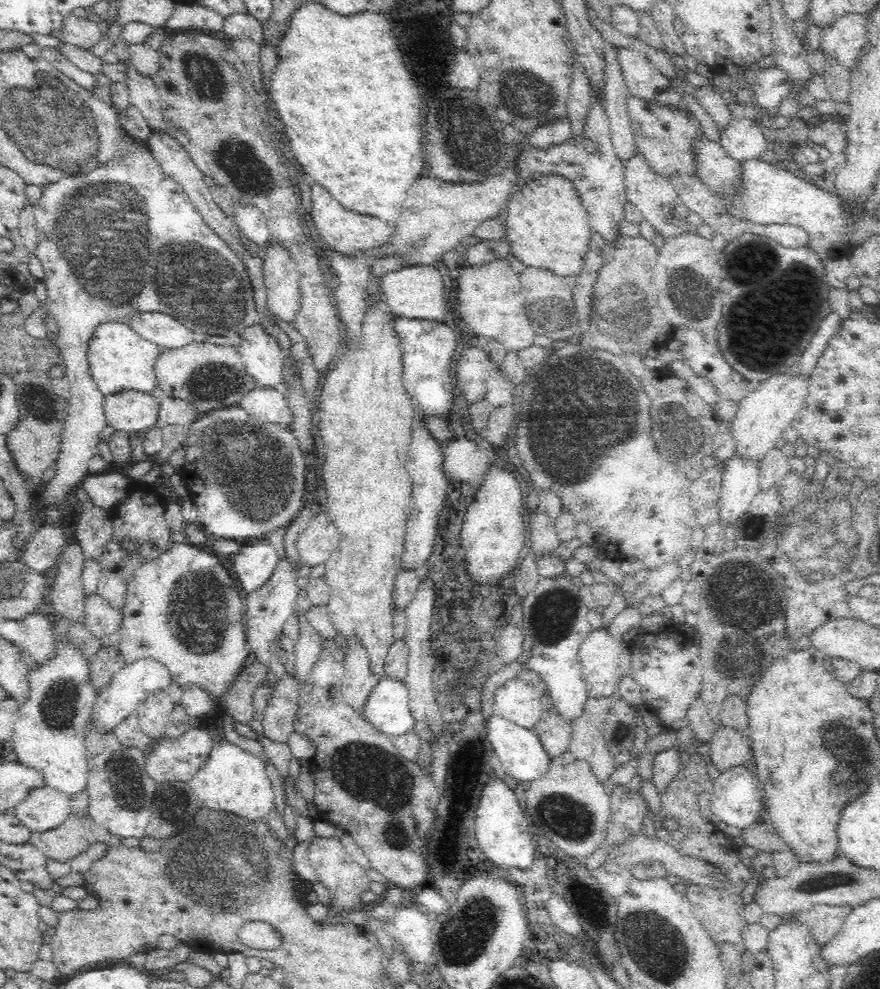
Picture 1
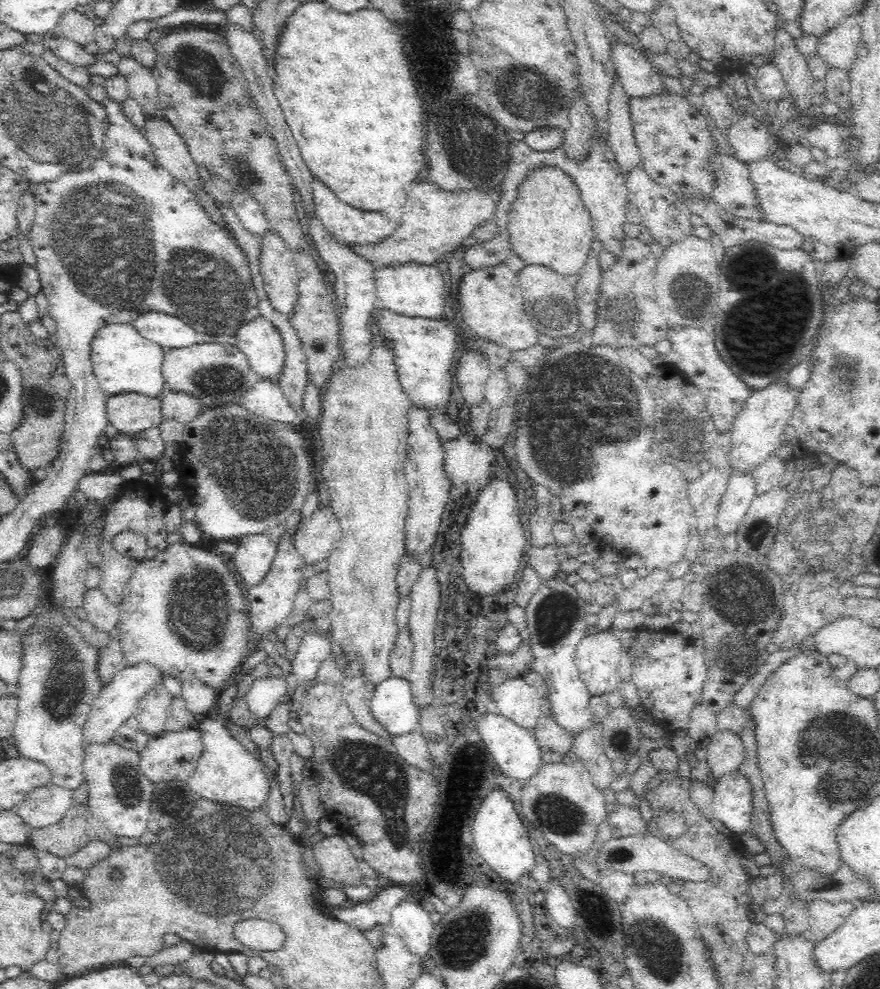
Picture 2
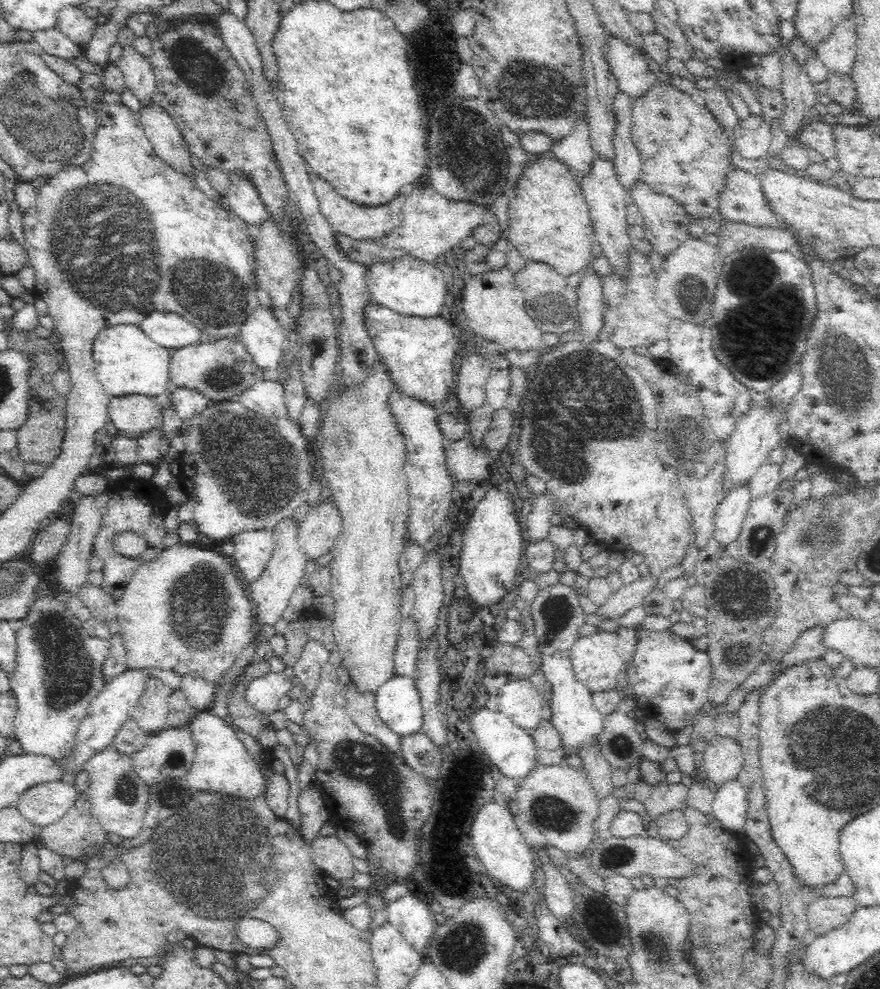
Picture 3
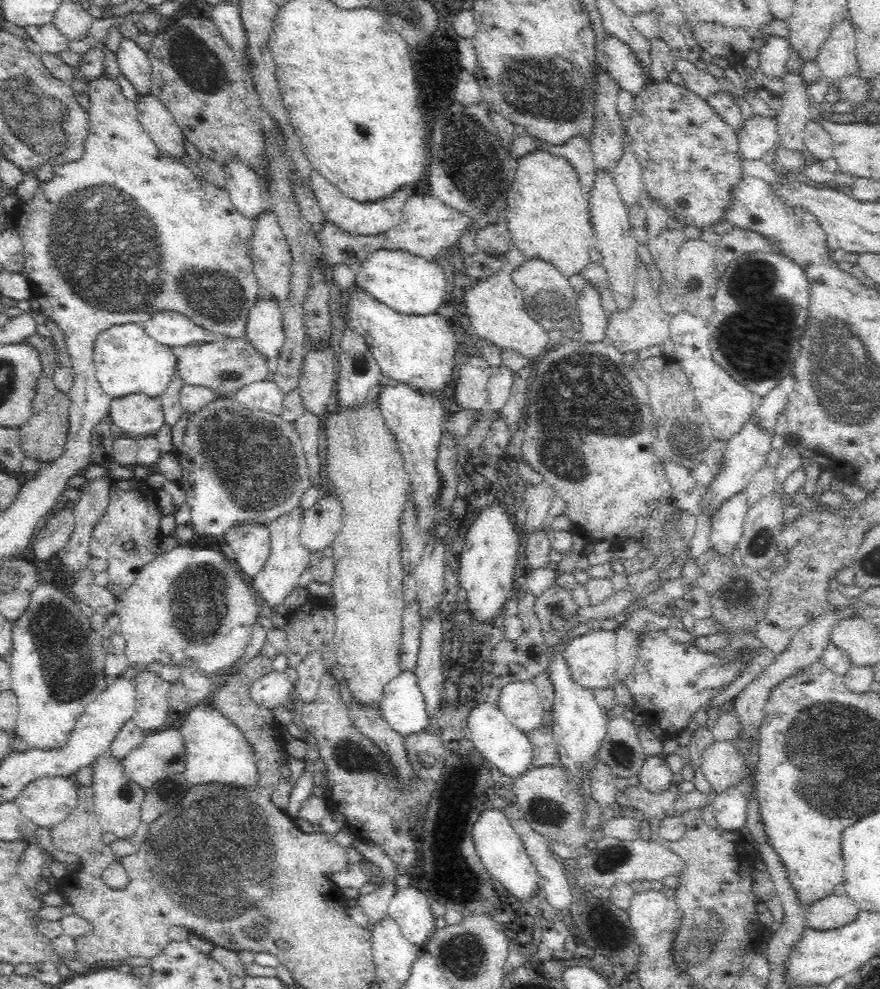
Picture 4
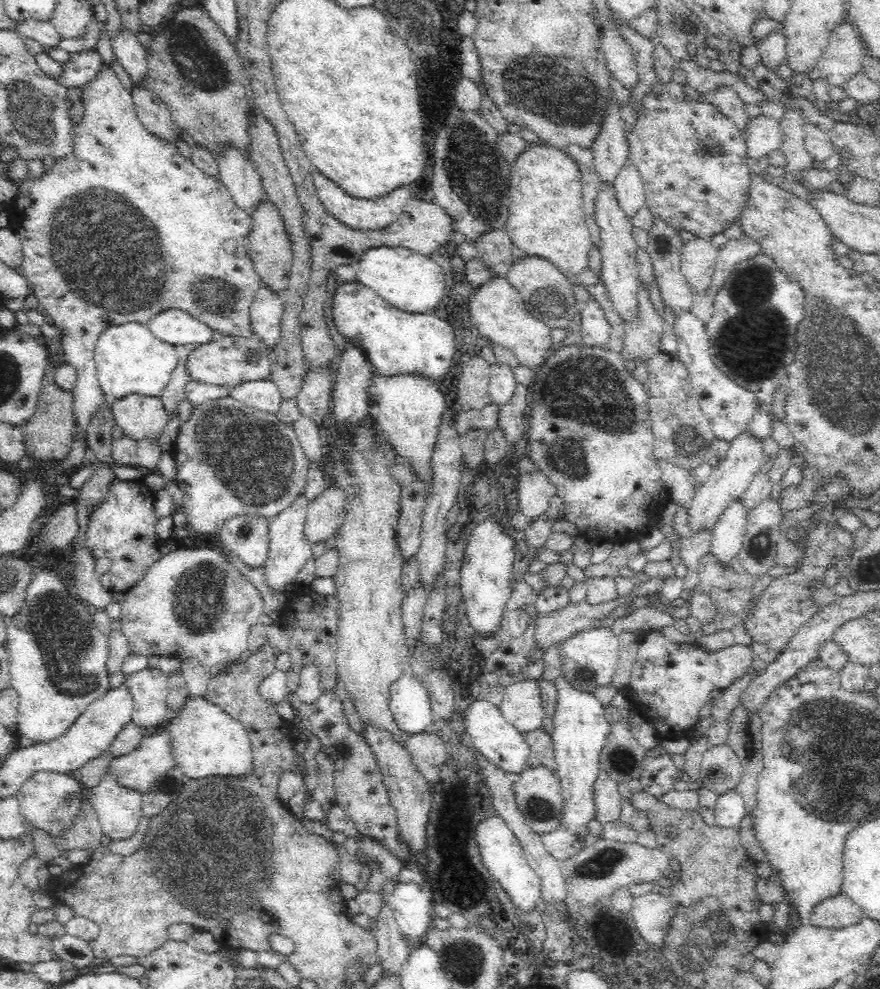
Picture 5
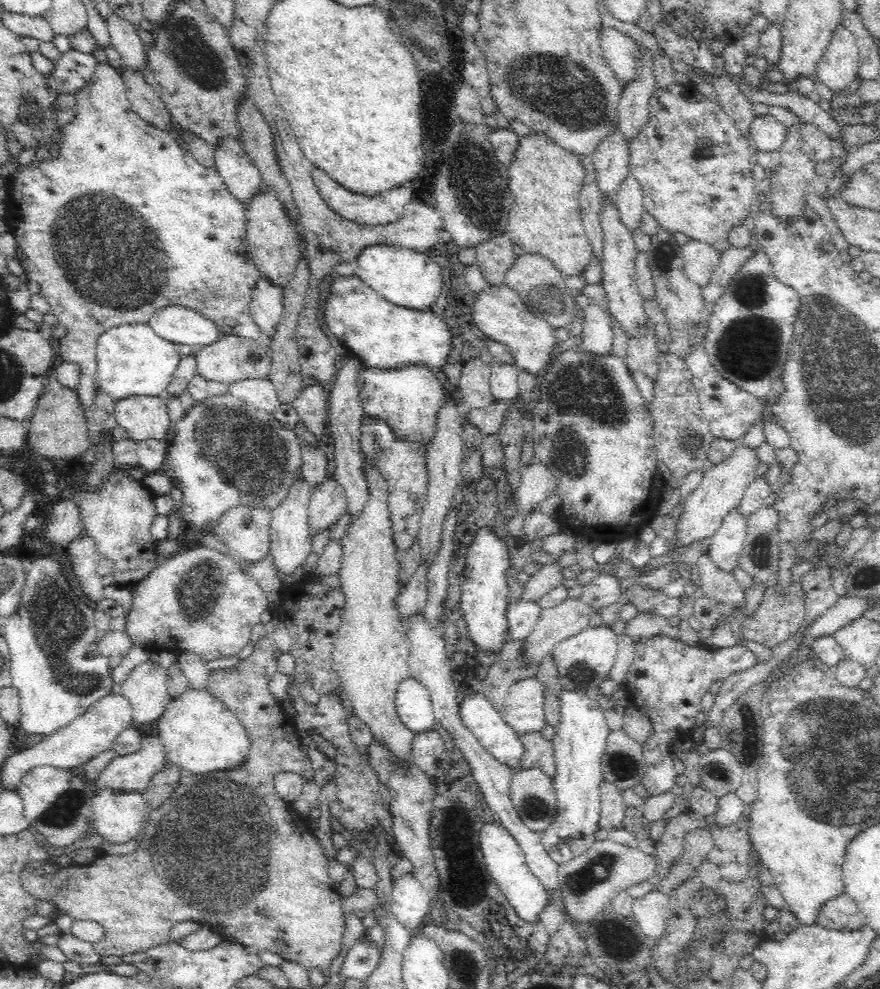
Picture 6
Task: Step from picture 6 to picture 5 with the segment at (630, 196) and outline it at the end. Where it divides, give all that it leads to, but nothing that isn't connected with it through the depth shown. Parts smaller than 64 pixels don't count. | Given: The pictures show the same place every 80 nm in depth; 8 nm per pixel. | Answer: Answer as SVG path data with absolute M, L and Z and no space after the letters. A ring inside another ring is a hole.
M630 156L612 183L616 189L616 198L620 206L631 220L636 211L645 206L645 188L640 178L640 171L636 169L636 165L632 164Z

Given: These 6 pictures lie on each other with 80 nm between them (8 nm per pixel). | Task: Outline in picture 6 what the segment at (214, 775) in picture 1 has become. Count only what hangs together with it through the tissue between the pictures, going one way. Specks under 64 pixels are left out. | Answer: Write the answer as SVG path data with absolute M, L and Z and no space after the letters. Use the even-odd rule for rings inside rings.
M191 687L176 700L168 702L166 711L156 722L157 734L166 749L169 762L179 767L184 774L198 776L210 772L236 771L247 764L250 739L240 720L219 700L210 696L207 690L194 690Z

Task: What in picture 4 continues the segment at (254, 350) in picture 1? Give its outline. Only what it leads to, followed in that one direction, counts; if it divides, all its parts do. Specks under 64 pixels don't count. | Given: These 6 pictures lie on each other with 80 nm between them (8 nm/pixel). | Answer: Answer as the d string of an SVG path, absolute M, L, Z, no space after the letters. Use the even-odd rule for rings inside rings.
M259 297L247 316L244 337L266 361L279 358L280 348L284 346L285 334L280 306L272 298Z

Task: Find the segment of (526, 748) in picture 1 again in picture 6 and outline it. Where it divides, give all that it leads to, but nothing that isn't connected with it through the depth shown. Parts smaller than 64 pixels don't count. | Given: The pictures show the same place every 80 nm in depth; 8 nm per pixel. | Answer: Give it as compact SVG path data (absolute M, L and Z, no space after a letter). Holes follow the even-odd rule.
M477 693L464 698L462 704L459 704L459 715L463 725L477 738L479 745L488 754L514 772L521 770L524 743L520 741L519 734L503 719L502 712L498 712L484 696Z

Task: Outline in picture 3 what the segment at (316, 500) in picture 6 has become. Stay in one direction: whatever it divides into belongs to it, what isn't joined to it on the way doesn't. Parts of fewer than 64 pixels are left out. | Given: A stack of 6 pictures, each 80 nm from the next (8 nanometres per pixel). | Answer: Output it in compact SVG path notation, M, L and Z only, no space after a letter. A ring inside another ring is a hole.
M330 500L312 507L297 530L297 542L306 559L318 561L320 556L332 552L342 529L342 518Z

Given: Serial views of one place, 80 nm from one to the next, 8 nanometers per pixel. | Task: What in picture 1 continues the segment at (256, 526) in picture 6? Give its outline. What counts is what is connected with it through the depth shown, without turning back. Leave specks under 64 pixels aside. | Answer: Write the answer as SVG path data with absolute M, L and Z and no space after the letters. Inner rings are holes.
M268 540L249 541L234 556L234 572L246 594L256 592L270 580L281 558Z

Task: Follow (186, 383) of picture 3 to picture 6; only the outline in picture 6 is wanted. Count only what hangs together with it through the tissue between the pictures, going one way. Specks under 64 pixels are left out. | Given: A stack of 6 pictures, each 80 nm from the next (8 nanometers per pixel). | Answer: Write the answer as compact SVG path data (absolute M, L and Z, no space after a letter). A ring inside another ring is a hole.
M221 334L216 342L193 351L196 374L208 382L222 382L227 385L240 380L268 379L272 362L270 346L271 339L262 334L255 339Z

